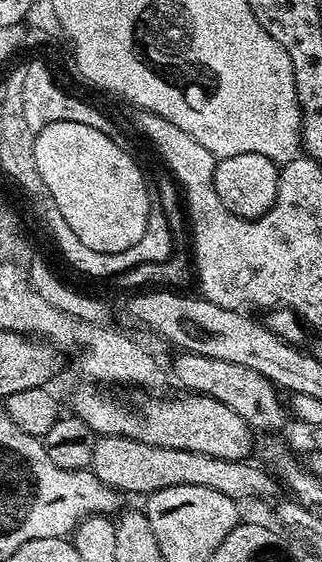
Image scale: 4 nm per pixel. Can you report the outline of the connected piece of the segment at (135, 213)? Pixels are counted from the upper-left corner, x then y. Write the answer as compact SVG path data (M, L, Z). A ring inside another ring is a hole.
M70 122L47 124L47 128L35 134L35 165L39 168L39 176L43 176L43 184L47 184L47 192L51 192L59 212L63 212L63 220L71 224L71 232L75 232L87 248L104 254L123 252L123 248L139 244L149 223L150 183L149 186L145 183L144 172L117 140L114 135L99 132L99 128L91 124Z

